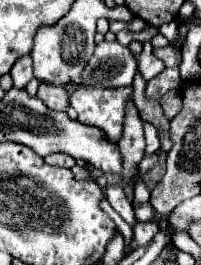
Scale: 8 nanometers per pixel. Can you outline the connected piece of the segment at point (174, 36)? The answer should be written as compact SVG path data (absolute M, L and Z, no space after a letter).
M175 21L171 23L166 23L159 27L159 32L164 35L169 42L178 42L182 47L185 37L181 36L178 31L178 25Z

